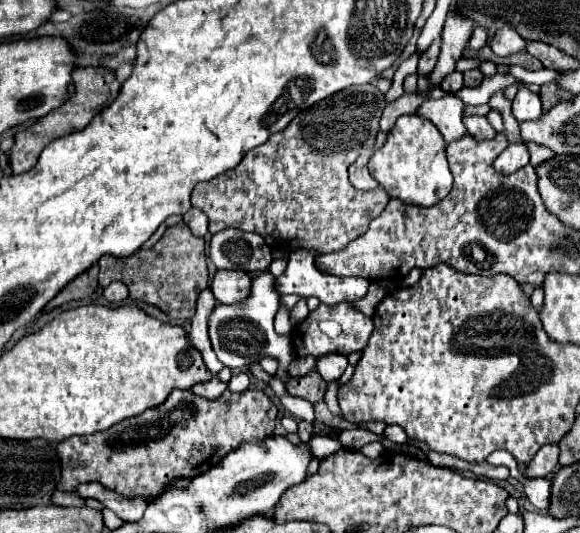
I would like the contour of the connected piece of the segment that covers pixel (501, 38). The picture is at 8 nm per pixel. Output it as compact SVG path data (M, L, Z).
M503 26L501 30L497 30L497 34L493 36L491 40L491 48L497 56L509 56L509 54L515 54L519 50L525 48L525 40L515 32L511 30L509 26Z

